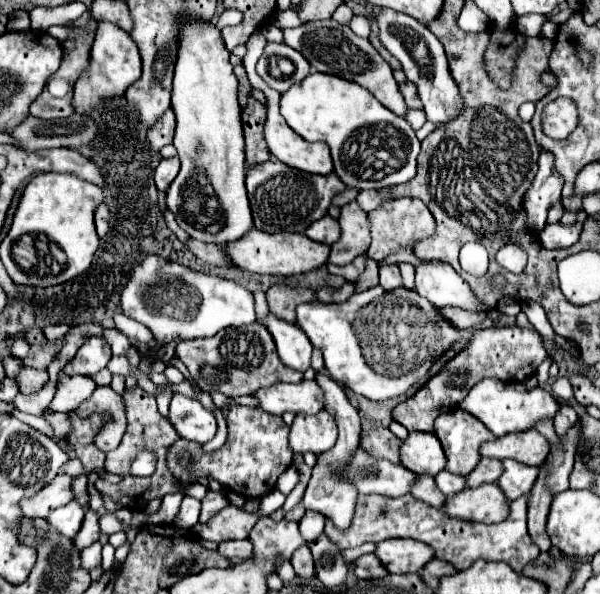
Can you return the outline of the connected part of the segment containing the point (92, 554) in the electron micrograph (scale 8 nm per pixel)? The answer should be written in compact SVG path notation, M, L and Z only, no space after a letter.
M95 542L93 546L89 546L89 548L85 548L81 552L81 568L87 570L87 572L91 572L99 564L101 564L101 544Z

